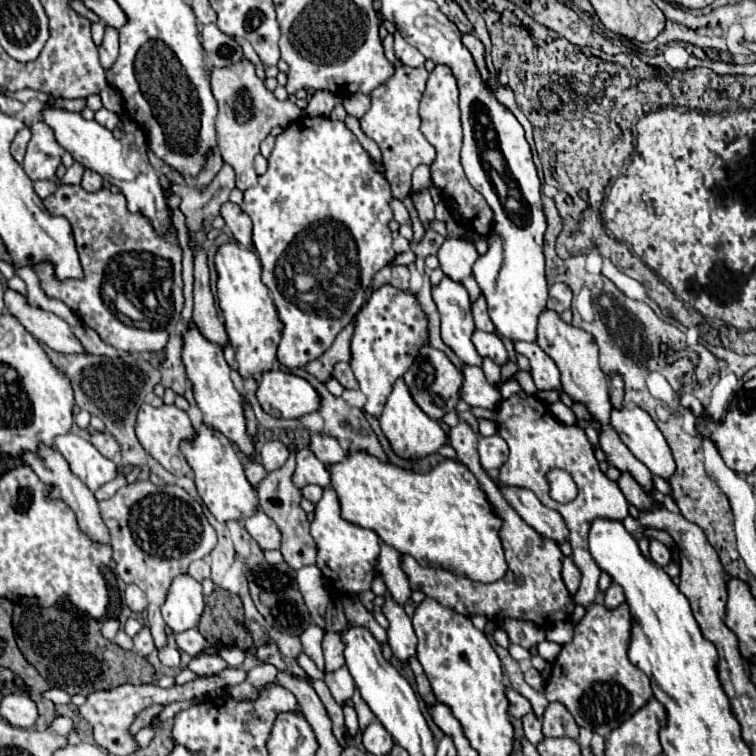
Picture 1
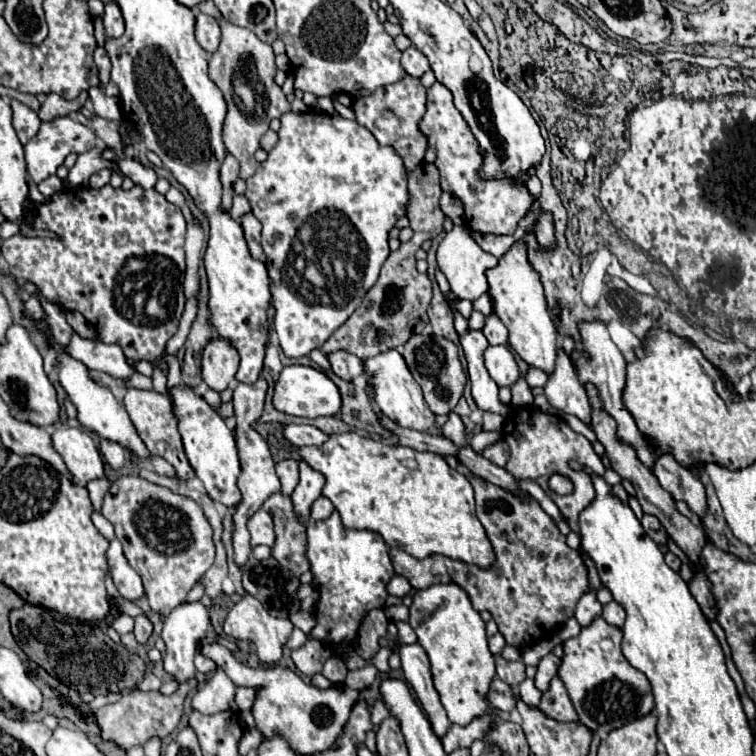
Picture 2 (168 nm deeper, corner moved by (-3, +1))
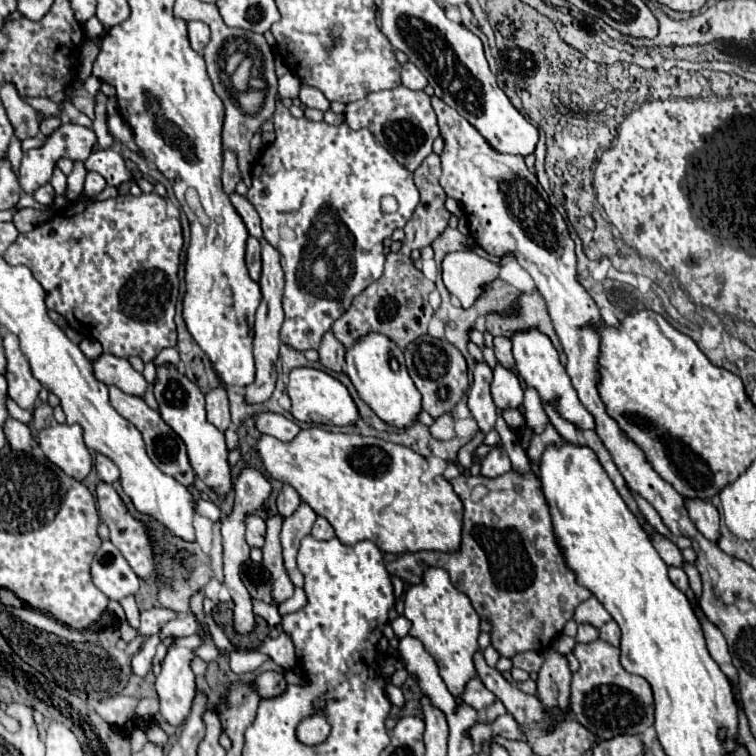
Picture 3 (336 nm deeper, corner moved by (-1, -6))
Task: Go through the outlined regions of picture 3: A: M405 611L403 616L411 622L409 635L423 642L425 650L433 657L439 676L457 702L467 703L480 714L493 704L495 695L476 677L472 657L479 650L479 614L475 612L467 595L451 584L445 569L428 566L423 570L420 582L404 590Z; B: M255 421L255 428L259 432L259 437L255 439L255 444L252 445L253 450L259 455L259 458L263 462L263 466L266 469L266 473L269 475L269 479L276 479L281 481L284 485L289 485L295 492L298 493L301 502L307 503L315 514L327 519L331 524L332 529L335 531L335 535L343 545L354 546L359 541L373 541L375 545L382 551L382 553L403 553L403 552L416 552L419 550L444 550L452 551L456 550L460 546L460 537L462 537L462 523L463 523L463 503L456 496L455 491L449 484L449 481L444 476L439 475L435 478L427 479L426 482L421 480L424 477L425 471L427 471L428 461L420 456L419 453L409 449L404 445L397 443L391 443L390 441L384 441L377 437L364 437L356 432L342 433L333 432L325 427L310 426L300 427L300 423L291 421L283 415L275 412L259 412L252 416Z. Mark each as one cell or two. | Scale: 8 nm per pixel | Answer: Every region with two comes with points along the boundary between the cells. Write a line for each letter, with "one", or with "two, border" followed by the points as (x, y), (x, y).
A: two, border (475, 677), (473, 676), (463, 685), (459, 694), (460, 701)
B: two, border (301, 427), (293, 437), (286, 441), (271, 434), (260, 434)

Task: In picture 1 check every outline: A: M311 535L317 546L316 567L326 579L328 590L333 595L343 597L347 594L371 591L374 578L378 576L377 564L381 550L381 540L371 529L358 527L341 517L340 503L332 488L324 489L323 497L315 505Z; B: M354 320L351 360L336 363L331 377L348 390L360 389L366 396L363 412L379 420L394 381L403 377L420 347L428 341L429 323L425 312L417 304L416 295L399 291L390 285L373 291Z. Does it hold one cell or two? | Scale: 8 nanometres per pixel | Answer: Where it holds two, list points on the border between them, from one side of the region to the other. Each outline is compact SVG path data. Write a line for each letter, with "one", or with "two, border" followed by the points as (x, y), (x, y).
A: one
B: two, border (349, 361), (353, 375), (359, 388)

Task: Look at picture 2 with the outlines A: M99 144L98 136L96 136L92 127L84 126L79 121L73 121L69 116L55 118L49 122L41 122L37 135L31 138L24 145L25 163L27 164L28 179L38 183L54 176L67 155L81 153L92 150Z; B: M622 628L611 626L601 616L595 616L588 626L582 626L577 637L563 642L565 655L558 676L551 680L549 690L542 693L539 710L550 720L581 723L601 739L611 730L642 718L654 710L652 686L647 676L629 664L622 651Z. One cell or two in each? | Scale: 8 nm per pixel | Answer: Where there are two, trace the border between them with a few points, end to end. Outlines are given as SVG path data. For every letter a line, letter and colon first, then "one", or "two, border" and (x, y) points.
A: one
B: two, border (558, 676), (571, 700), (579, 722)

